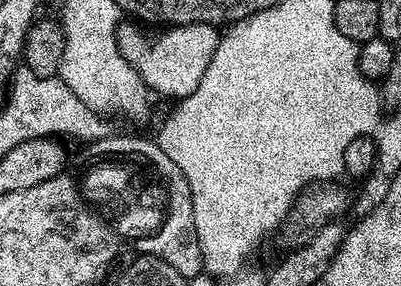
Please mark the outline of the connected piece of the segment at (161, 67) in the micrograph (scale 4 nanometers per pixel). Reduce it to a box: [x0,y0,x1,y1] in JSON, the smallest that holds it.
[116,20,219,100]

